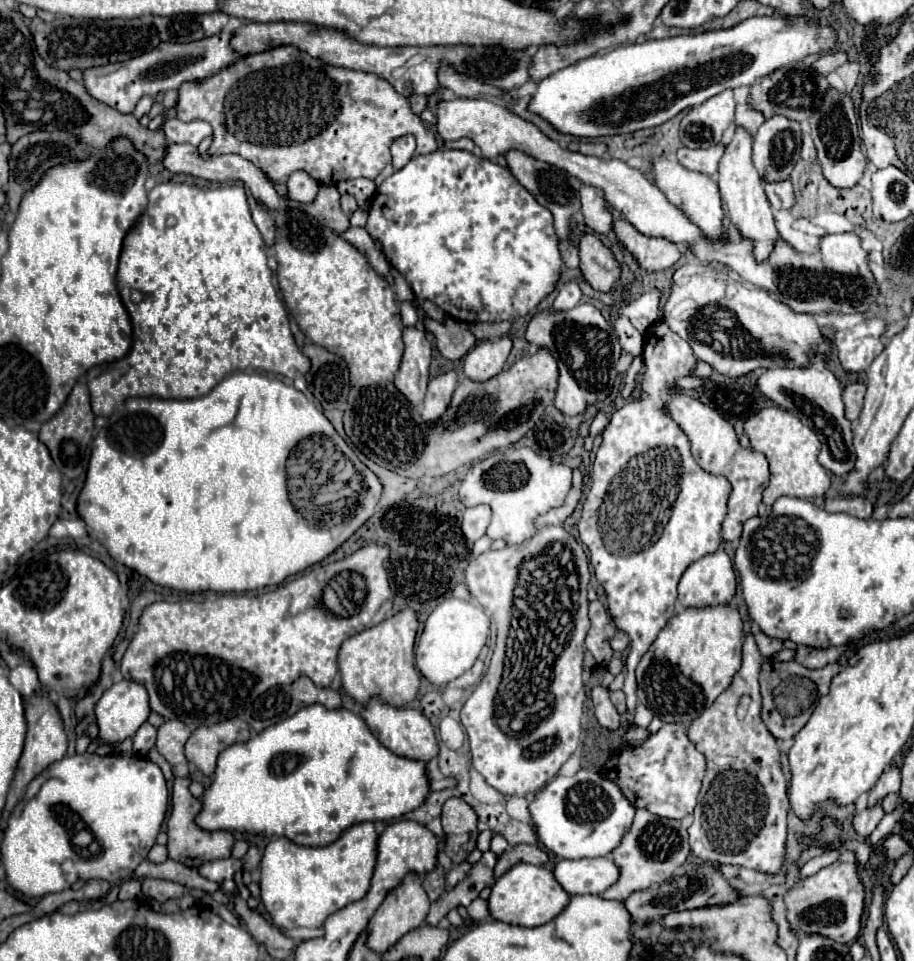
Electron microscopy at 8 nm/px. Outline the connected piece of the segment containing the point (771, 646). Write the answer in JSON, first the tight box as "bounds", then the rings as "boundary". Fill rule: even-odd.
{"bounds":[754,630,784,660],"boundary":[[[754,630],[754,638],[756,638],[756,644],[758,644],[760,654],[762,654],[766,660],[768,660],[768,658],[772,658],[776,652],[780,652],[780,650],[784,648],[780,640],[766,636],[762,630]]]}

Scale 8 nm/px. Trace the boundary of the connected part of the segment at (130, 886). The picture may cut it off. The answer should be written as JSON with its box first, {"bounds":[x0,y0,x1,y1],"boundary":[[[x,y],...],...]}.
{"bounds":[120,880,140,900],"boundary":[[[126,880],[120,886],[120,900],[136,900],[140,896],[140,882],[138,880]]]}

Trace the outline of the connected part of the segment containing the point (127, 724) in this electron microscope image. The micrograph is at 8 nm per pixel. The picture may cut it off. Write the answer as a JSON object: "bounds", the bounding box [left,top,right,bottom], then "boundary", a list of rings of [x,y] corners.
{"bounds":[96,680,150,744],"boundary":[[[118,680],[96,704],[96,720],[100,738],[110,744],[132,738],[136,730],[148,720],[150,702],[148,692],[138,682]]]}

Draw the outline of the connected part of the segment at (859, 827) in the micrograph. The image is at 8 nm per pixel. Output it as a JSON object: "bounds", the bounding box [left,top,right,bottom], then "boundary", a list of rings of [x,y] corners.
{"bounds":[854,806,884,838],"boundary":[[[882,806],[866,808],[864,812],[856,814],[856,816],[854,816],[854,830],[856,830],[856,834],[858,834],[860,838],[868,838],[882,818],[884,818]]]}

